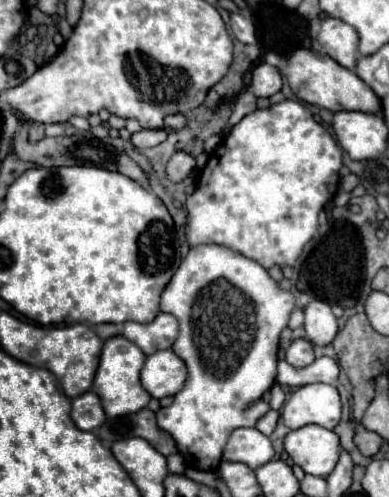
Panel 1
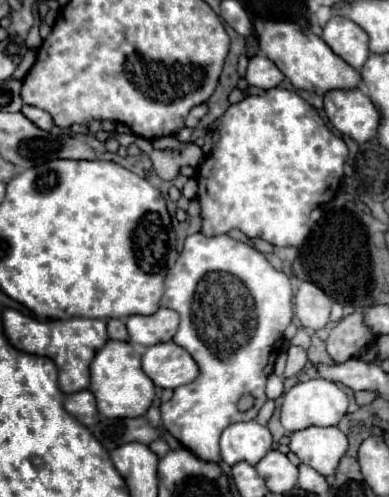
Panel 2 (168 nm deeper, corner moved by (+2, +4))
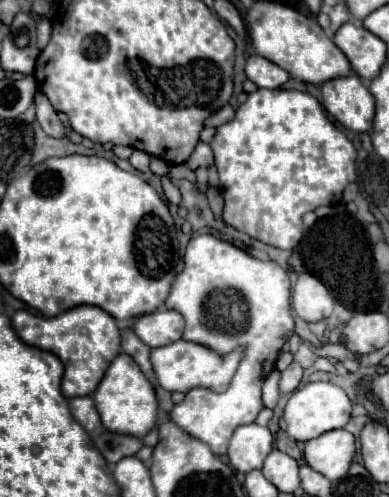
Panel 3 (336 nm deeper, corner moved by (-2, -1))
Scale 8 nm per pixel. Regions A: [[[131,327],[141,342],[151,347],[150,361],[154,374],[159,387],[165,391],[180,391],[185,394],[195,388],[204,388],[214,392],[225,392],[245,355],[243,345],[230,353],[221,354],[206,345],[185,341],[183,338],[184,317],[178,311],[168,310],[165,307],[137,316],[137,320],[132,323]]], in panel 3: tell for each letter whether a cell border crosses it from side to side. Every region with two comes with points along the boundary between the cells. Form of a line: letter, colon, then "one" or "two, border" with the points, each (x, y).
A: two, border (183, 338), (167, 344), (151, 348)

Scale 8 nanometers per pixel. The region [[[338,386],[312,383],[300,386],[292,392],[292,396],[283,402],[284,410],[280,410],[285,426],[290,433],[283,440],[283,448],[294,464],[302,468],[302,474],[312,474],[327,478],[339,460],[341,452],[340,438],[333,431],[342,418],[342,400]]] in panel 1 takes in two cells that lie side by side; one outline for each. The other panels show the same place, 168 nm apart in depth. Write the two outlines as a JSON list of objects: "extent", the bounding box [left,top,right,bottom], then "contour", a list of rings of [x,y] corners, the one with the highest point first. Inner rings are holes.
[{"extent":[280,383,343,431],"contour":[[[324,383],[296,388],[283,402],[284,410],[280,410],[285,426],[292,431],[317,424],[333,430],[342,418],[343,405],[338,392],[338,386]]]},{"extent":[283,424,341,478],"contour":[[[309,424],[309,426],[290,431],[283,442],[285,452],[290,456],[289,458],[292,459],[294,464],[302,468],[302,474],[327,478],[338,463],[339,452],[341,452],[340,438],[336,432],[328,430],[328,428],[317,424]]]}]

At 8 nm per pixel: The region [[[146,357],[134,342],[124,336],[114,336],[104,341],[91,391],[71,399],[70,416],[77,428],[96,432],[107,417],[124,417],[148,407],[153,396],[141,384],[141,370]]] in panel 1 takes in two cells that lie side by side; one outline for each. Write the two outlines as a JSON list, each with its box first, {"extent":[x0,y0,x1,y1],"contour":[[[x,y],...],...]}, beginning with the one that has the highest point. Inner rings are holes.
[{"extent":[91,336,153,417],"contour":[[[114,336],[104,341],[91,392],[99,396],[106,417],[124,417],[148,407],[153,396],[141,384],[141,370],[146,357],[134,342],[124,336]]]},{"extent":[70,391,107,432],"contour":[[[91,391],[71,399],[70,416],[77,428],[93,432],[98,431],[107,419],[99,396]]]}]

